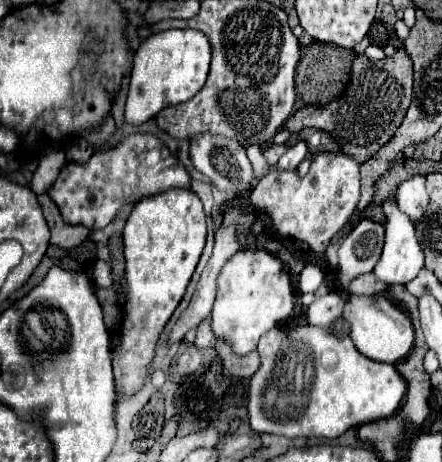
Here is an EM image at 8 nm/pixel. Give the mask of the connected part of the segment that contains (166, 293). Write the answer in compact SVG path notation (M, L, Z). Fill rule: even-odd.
M170 188L166 192L160 192L156 196L148 196L140 200L124 226L124 258L126 258L126 282L128 282L128 294L126 294L126 318L120 328L120 338L112 342L114 346L114 378L116 378L116 394L132 394L144 384L146 368L154 354L154 344L158 340L158 334L162 332L164 324L172 316L174 308L182 300L186 286L192 278L192 272L198 264L198 258L202 254L202 248L206 244L206 216L202 210L200 198L188 190L188 188Z

